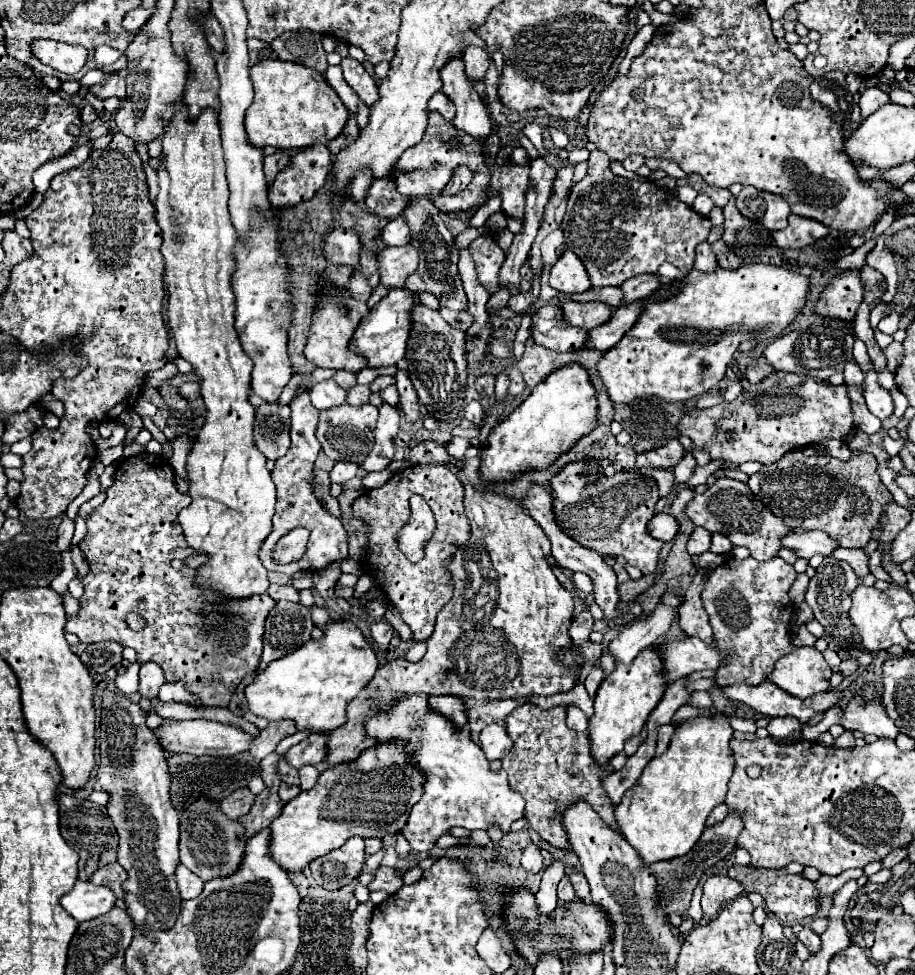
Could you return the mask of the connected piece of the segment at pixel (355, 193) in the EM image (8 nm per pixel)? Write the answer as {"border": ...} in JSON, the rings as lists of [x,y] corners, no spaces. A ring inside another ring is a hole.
{"border":[[[362,172],[362,174],[358,174],[358,176],[354,178],[352,186],[350,186],[352,198],[354,198],[356,202],[362,202],[364,196],[366,196],[366,192],[368,192],[368,188],[370,188],[370,184],[372,184],[372,174],[370,174],[370,172]]]}

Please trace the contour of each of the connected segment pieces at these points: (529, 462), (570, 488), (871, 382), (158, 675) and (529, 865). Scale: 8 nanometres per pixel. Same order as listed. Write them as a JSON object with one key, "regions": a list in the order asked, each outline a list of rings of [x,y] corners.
{"regions":[[[[570,364],[564,366],[556,372],[552,372],[546,380],[542,380],[532,394],[500,424],[496,424],[488,436],[488,446],[482,452],[482,464],[480,464],[480,476],[486,482],[496,482],[496,480],[510,480],[516,474],[528,470],[528,468],[544,468],[548,464],[552,464],[558,454],[568,452],[572,448],[572,444],[576,444],[576,440],[588,432],[592,432],[592,428],[596,428],[596,392],[592,382],[588,380],[588,372],[584,372],[584,368],[580,368],[578,364]]],[[[610,460],[568,462],[550,480],[556,524],[566,536],[596,550],[600,556],[622,556],[630,566],[652,574],[658,568],[658,552],[664,542],[648,534],[648,520],[660,498],[658,484],[638,470],[616,470]]],[[[874,370],[864,372],[864,398],[866,398],[868,410],[870,410],[876,418],[886,420],[888,416],[892,416],[892,410],[894,410],[892,398],[890,398],[888,390],[884,390],[884,388],[878,384]]],[[[144,662],[140,666],[140,686],[138,686],[138,694],[142,698],[154,698],[158,696],[160,686],[164,684],[164,672],[158,664],[154,662]]],[[[530,844],[524,854],[522,854],[522,866],[528,870],[528,872],[540,872],[542,870],[542,854],[538,850],[536,844]]]]}

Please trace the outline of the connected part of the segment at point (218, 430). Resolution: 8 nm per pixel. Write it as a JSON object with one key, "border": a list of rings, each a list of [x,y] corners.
{"border":[[[184,98],[172,102],[170,106],[174,116],[164,124],[164,136],[160,136],[162,152],[158,168],[158,198],[156,198],[156,220],[162,230],[162,256],[166,260],[164,282],[168,288],[168,328],[176,342],[178,354],[188,360],[194,368],[194,374],[200,378],[200,392],[206,406],[204,426],[198,430],[192,450],[186,460],[186,484],[192,504],[182,508],[178,514],[180,526],[188,544],[196,552],[210,556],[196,576],[196,584],[202,588],[216,590],[222,596],[246,598],[254,594],[264,594],[270,586],[266,568],[258,558],[258,548],[272,530],[272,516],[276,504],[276,488],[266,468],[266,458],[260,454],[254,442],[254,414],[256,408],[248,402],[252,392],[250,372],[252,358],[244,354],[244,348],[238,340],[234,328],[234,290],[232,276],[236,272],[234,246],[238,242],[238,232],[232,226],[228,212],[230,188],[226,180],[226,160],[222,150],[218,114],[212,108],[204,108],[198,118],[188,116],[188,106]]]}

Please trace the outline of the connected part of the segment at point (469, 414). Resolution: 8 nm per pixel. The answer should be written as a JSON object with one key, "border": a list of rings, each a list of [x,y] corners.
{"border":[[[472,400],[472,402],[466,406],[466,412],[464,412],[464,416],[466,416],[468,420],[472,420],[474,424],[480,424],[480,422],[482,422],[482,414],[484,414],[484,410],[482,410],[482,406],[480,406],[478,400]]]}

